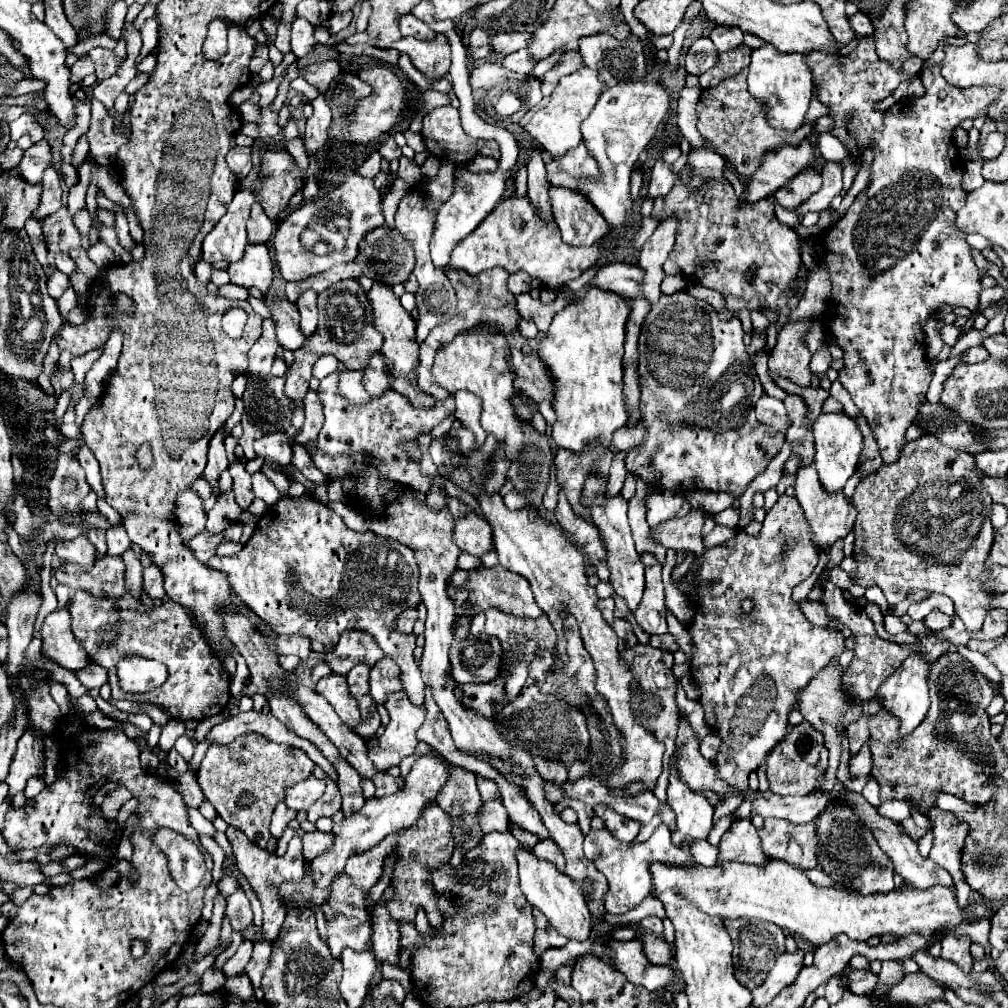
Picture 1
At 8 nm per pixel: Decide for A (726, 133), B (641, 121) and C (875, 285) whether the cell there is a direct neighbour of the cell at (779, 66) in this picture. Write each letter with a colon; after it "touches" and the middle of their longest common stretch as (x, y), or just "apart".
A: touches (763, 108)
B: apart
C: touches (809, 71)

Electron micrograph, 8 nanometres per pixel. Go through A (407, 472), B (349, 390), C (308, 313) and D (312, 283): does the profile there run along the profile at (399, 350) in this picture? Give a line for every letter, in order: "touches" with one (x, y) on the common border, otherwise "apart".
A: touches (410, 402)
B: apart
C: apart
D: touches (381, 281)

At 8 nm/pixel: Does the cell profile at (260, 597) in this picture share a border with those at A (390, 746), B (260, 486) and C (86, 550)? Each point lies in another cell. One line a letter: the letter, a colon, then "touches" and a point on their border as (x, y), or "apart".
A: touches (409, 701)
B: touches (275, 503)
C: apart

